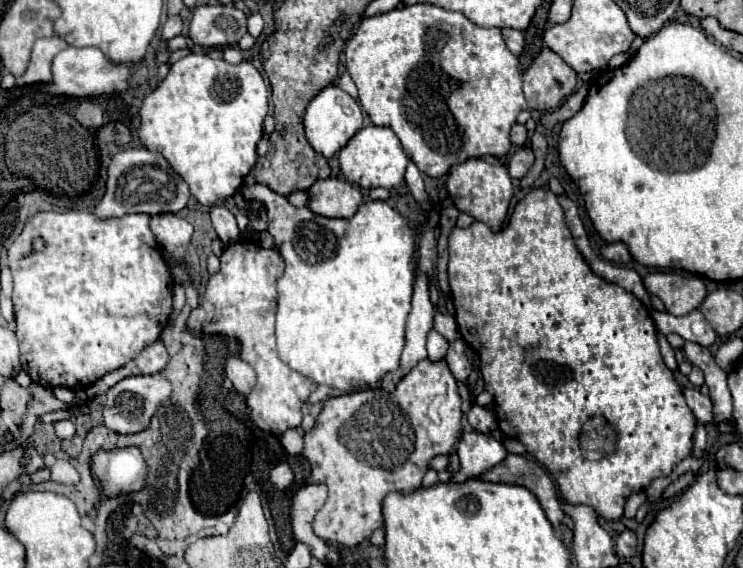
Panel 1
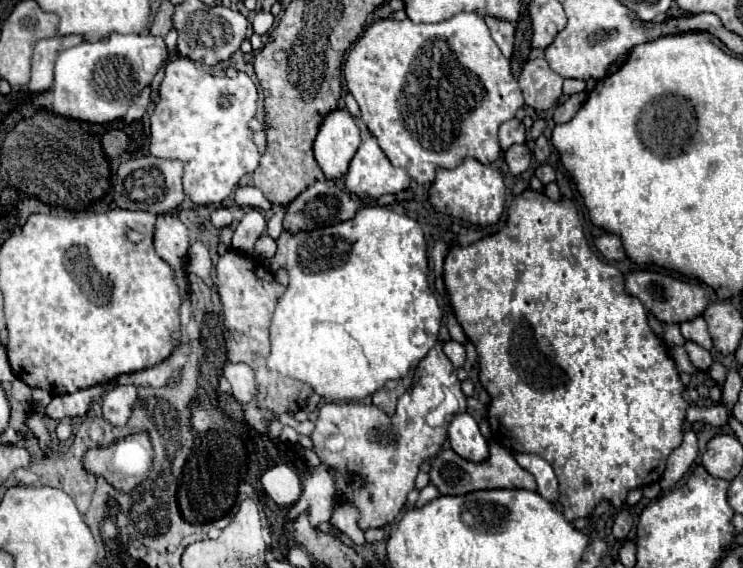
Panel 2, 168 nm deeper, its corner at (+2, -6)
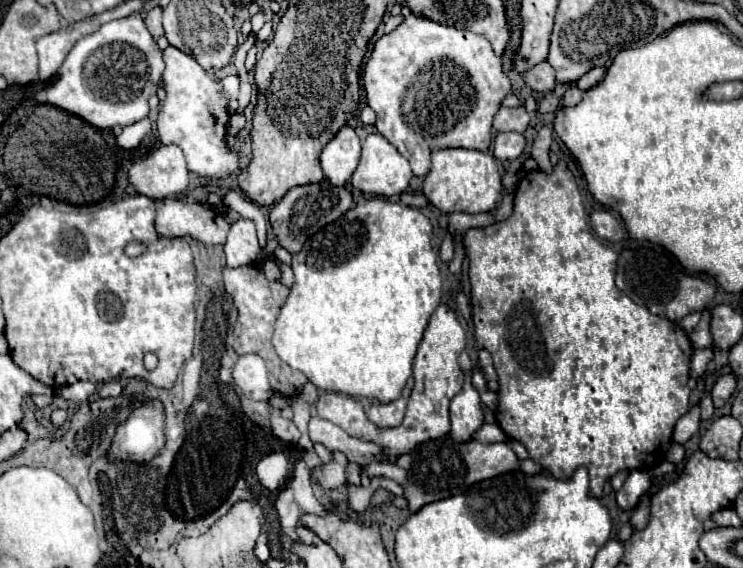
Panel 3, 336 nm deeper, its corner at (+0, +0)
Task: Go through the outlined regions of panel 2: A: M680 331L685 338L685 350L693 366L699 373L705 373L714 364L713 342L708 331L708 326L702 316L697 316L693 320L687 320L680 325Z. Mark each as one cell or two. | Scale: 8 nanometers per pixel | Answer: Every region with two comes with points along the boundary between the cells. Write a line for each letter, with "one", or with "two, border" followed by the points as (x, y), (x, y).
A: two, border (686, 341), (694, 341), (712, 352)

